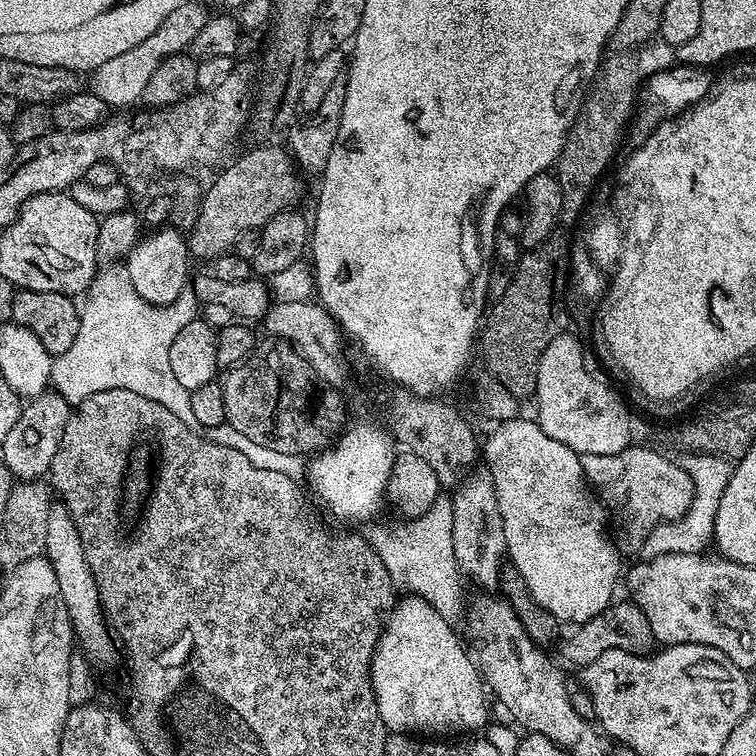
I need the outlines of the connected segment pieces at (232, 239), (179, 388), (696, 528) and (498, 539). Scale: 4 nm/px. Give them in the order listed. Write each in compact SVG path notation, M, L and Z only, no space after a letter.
M252 148L245 156L237 155L219 173L221 176L204 188L204 201L196 226L186 236L189 253L195 259L197 256L208 262L223 256L235 245L242 230L261 229L265 222L274 218L274 214L297 203L295 200L300 196L302 176L291 155L280 148Z
M117 262L101 267L92 279L87 290L86 299L80 308L80 325L78 338L74 338L74 346L66 350L52 362L51 385L60 392L69 404L77 404L90 394L100 393L102 390L126 389L151 401L158 401L172 413L177 414L187 424L193 425L195 418L190 405L191 391L174 378L170 368L170 346L187 323L194 318L194 312L185 302L177 302L167 306L157 306L146 302L138 290L134 290L134 282L130 282L130 274L123 263Z
M688 454L683 459L682 467L684 473L692 479L692 485L694 486L694 498L690 502L690 506L684 516L680 517L679 520L669 520L658 525L650 534L652 540L646 538L648 552L658 552L660 555L667 552L704 552L707 549L707 544L709 547L713 543L712 527L714 526L714 518L718 514L718 502L722 502L722 494L726 490L726 482L730 482L732 477L733 465L723 456Z
M487 470L475 472L461 479L452 496L454 558L460 563L460 571L467 579L469 576L474 583L481 584L484 590L492 590L497 587L500 572L506 567L506 530L502 526L502 514L498 510L492 475Z

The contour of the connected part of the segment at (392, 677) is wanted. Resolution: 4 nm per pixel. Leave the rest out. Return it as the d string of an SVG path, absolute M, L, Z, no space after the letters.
M408 594L397 599L395 608L384 621L380 640L376 644L376 653L372 655L378 714L386 729L404 734L431 734L436 738L444 738L447 737L444 736L447 732L472 734L475 733L472 732L475 728L483 729L489 723L486 685L475 659L469 653L468 656L464 653L464 644L456 637L452 628L455 627L439 616L434 606L430 606L430 602L422 597Z

